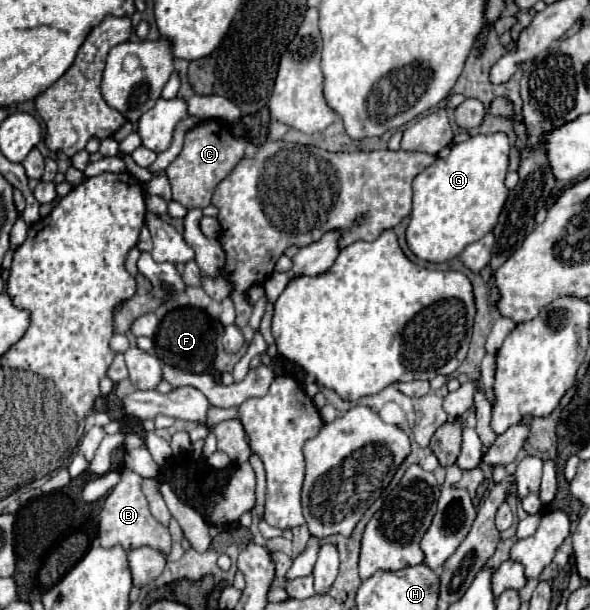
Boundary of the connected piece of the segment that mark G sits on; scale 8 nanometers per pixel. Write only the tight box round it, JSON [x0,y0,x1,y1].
[407,133,509,263]

